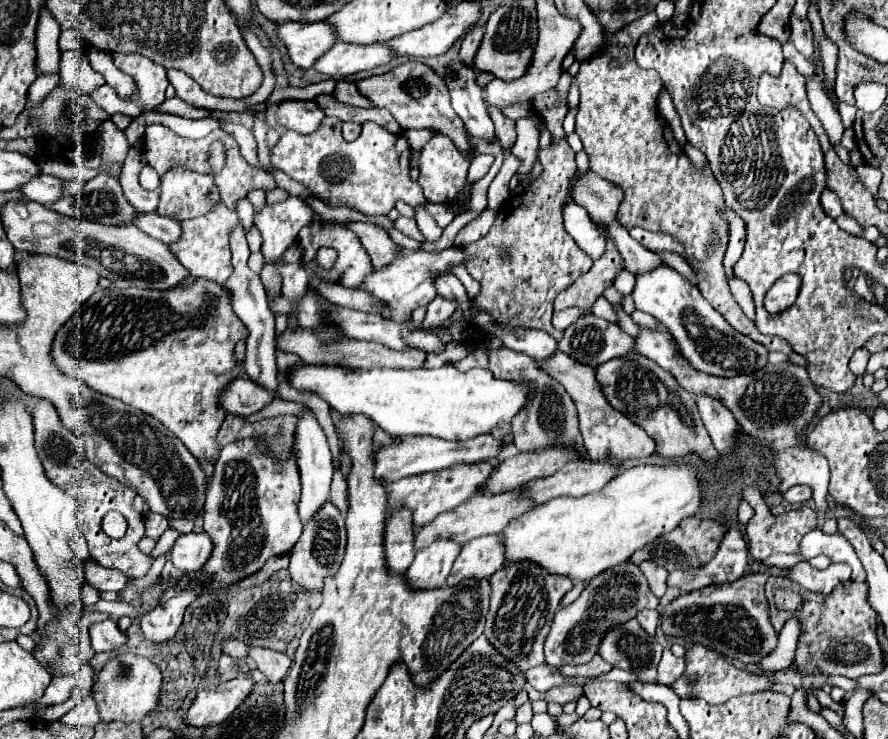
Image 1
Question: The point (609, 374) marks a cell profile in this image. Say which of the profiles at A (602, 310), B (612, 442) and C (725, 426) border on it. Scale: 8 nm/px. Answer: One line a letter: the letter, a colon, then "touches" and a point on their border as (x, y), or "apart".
A: apart
B: touches (622, 412)
C: touches (705, 425)

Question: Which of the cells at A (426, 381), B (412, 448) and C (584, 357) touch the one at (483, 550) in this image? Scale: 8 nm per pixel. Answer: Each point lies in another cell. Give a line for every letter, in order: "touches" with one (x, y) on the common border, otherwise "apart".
A: apart
B: apart
C: apart

